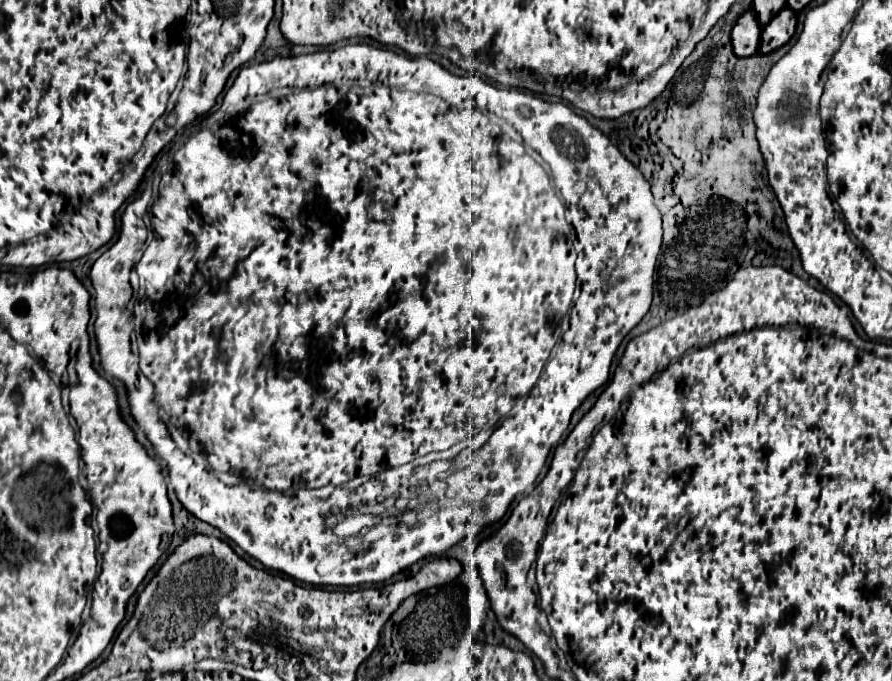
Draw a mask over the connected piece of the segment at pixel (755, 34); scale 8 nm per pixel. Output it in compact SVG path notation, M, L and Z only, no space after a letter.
M747 10L739 16L733 32L731 32L731 46L735 56L753 56L757 54L759 48L759 36L761 36L761 26L757 24L755 12Z

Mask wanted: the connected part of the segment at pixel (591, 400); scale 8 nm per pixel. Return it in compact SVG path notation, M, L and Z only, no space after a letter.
M599 388L595 390L585 399L581 406L575 410L571 417L568 430L573 430L580 419L593 407L603 390L604 388Z

